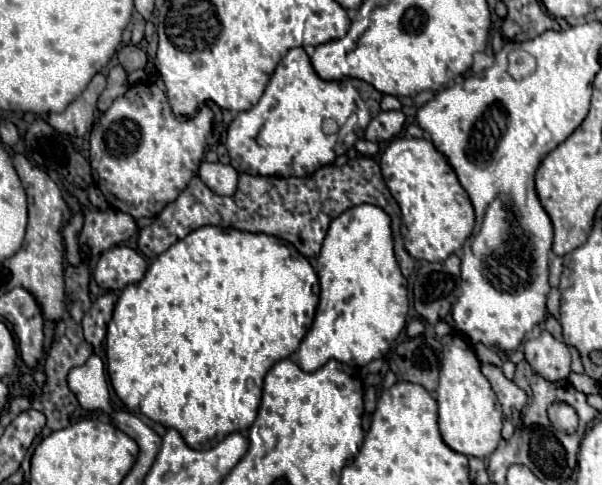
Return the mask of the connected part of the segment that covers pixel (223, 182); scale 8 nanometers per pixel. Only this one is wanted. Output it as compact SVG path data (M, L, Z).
M201 162L199 170L197 170L201 182L205 182L205 186L209 186L209 190L213 190L215 194L221 196L229 196L235 194L237 190L237 170L229 164L221 164L221 162Z

